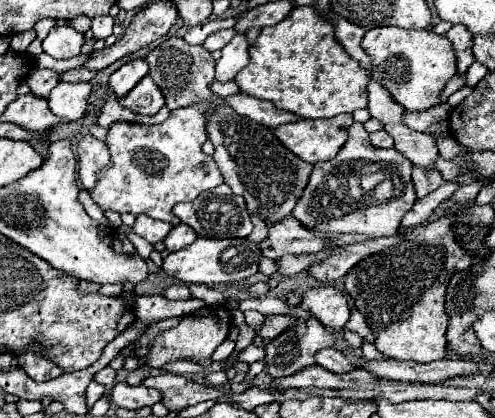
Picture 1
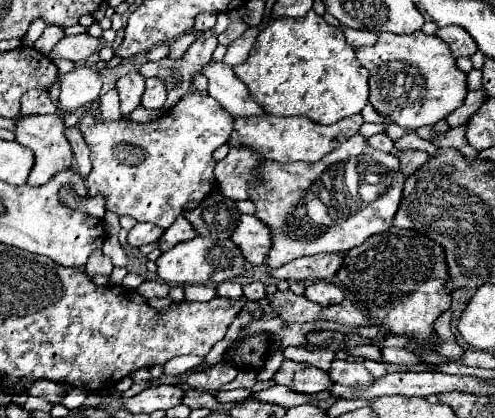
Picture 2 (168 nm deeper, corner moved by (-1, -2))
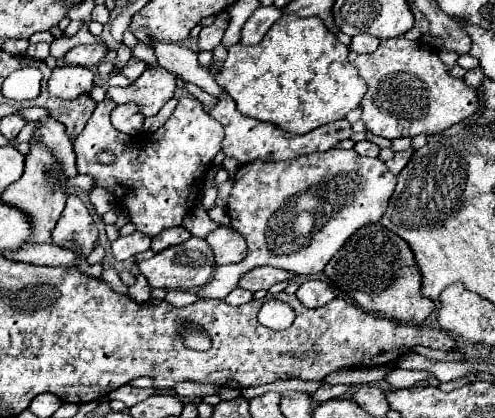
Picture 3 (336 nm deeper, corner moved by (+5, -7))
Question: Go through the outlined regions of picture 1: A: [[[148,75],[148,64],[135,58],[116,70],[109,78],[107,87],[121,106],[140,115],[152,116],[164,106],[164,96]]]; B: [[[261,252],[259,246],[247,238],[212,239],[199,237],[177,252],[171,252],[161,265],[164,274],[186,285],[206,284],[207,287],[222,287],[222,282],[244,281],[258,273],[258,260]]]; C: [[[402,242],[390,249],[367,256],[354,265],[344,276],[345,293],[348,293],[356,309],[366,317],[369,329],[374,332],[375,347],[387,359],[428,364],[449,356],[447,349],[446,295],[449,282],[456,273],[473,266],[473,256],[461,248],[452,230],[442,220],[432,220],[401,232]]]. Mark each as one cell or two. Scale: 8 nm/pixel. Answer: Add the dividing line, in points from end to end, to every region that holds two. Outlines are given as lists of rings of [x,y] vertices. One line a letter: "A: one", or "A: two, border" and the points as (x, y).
A: two, border (147, 75), (127, 94), (117, 98)
B: one
C: one

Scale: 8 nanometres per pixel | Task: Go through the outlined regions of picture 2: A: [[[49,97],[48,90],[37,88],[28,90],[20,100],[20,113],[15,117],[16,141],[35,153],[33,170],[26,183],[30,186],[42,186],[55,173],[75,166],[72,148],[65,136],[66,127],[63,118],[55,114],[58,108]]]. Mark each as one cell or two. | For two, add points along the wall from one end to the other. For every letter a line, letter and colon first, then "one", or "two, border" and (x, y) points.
A: two, border (20, 113), (37, 113), (54, 114)

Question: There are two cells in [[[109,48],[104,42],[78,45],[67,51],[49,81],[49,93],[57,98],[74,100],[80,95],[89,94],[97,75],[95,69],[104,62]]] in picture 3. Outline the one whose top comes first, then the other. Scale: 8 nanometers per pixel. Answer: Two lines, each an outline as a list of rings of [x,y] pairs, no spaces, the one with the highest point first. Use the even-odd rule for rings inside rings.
[[[94,42],[73,47],[67,51],[61,61],[67,65],[96,69],[100,63],[104,62],[103,59],[107,53],[109,53],[109,48],[104,42]]]
[[[60,62],[52,69],[48,81],[49,93],[64,100],[77,99],[91,92],[96,75],[95,69]]]

